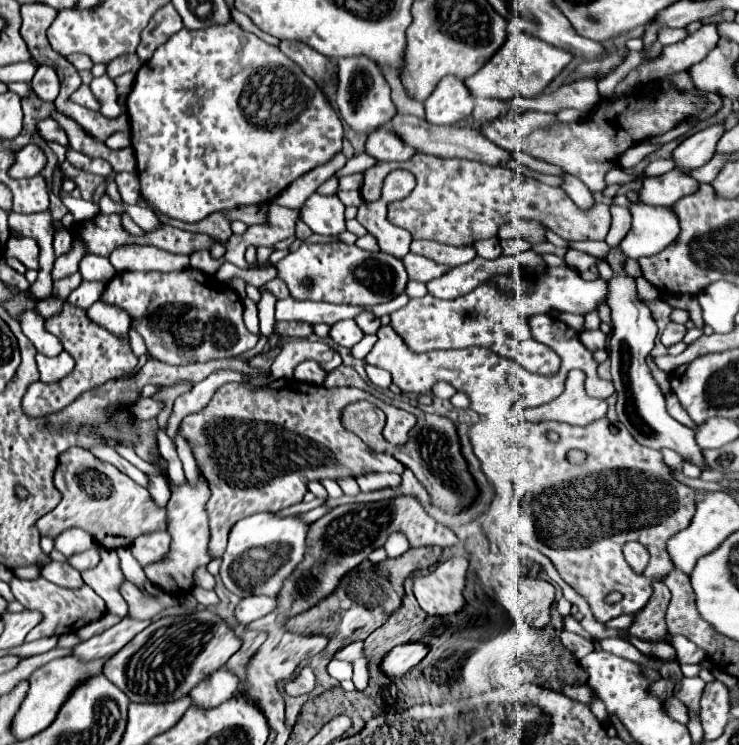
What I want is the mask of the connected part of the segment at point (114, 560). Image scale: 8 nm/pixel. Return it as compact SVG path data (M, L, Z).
M100 550L102 560L96 568L84 570L82 580L108 604L108 612L116 616L128 616L128 604L118 592L120 584L124 582L124 576L120 572L120 562L116 556L116 550Z

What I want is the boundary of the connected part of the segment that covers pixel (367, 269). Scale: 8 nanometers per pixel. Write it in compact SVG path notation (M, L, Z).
M342 242L328 244L302 244L296 252L286 254L278 264L278 278L282 278L290 290L290 296L296 300L314 300L314 302L330 302L330 304L352 304L352 306L376 306L390 302L398 294L406 290L406 270L400 258L384 252L366 252L358 246L346 246Z

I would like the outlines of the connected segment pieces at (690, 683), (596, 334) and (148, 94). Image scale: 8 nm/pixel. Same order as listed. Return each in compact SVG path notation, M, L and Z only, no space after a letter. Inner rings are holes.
M682 678L680 682L676 682L676 688L674 688L674 696L678 700L682 700L690 712L698 710L700 706L700 696L702 696L702 690L704 690L704 680L702 678Z
M584 330L580 334L580 340L582 344L588 348L588 350L602 350L606 348L606 336L602 334L602 330Z
M236 22L226 24L224 28L204 28L204 32L192 32L192 30L182 28L178 36L172 36L172 40L162 44L154 52L152 60L142 64L142 68L138 70L132 92L126 98L126 114L128 114L130 130L132 130L132 148L134 148L136 162L138 162L136 168L140 176L142 196L162 214L176 218L176 220L184 220L184 222L200 222L202 218L214 212L222 212L222 210L230 210L230 208L238 208L246 204L274 202L272 198L276 198L294 180L308 174L316 166L322 166L328 160L332 160L342 150L342 136L344 136L338 112L334 110L332 104L324 100L324 94L316 88L314 80L308 78L300 70L300 66L292 64L292 60L288 60L288 56L284 56L278 48L266 44L264 40L260 40L258 36L250 32L244 32Z

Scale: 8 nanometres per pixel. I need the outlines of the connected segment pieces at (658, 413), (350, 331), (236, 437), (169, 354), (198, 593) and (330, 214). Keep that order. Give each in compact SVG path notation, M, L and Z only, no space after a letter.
M611 205L610 213L612 226L610 226L610 232L606 236L606 244L610 246L610 250L604 256L604 260L614 270L614 276L610 280L606 280L606 284L608 284L606 302L608 302L610 310L612 310L612 324L614 324L614 334L610 338L610 360L612 360L612 382L614 382L616 394L618 394L618 402L616 402L618 420L626 426L626 430L632 434L632 438L638 444L642 444L646 448L654 448L654 450L662 450L662 448L674 450L676 454L682 456L684 462L694 464L700 470L708 470L708 464L706 464L704 456L702 456L702 450L694 440L694 430L686 428L680 422L676 422L666 412L664 394L658 388L658 384L652 378L650 368L646 364L646 356L654 348L658 328L656 328L656 322L652 320L650 308L646 304L642 304L642 300L638 298L634 278L624 272L624 262L628 258L618 248L622 238L628 234L632 218L626 214L630 213L630 211L622 206Z
M340 320L330 328L330 338L344 348L352 348L356 342L362 340L362 336L364 334L354 320Z
M280 378L268 388L254 390L242 382L230 382L220 386L210 402L196 414L188 414L182 424L182 436L192 444L192 452L204 478L210 484L212 496L206 504L210 518L210 544L208 554L220 558L228 544L230 528L256 512L278 512L292 504L302 502L306 494L306 484L310 480L340 480L340 478L358 478L370 472L396 472L402 474L404 466L388 454L372 452L356 434L350 434L340 424L340 412L346 404L370 400L370 394L360 388L324 388L316 384L306 384L298 380Z
M194 268L180 272L120 272L108 282L108 288L104 290L100 300L124 308L134 318L134 326L144 338L148 354L168 364L190 364L208 362L216 358L232 358L252 350L258 342L258 336L250 334L244 326L244 306L240 296L236 296L236 292L226 282L220 282L214 276L208 276Z
M194 586L192 588L192 596L202 604L202 606L214 606L218 604L218 596L214 590L204 590L200 586Z
M312 194L300 210L300 216L320 236L336 236L346 230L344 204L338 196Z

